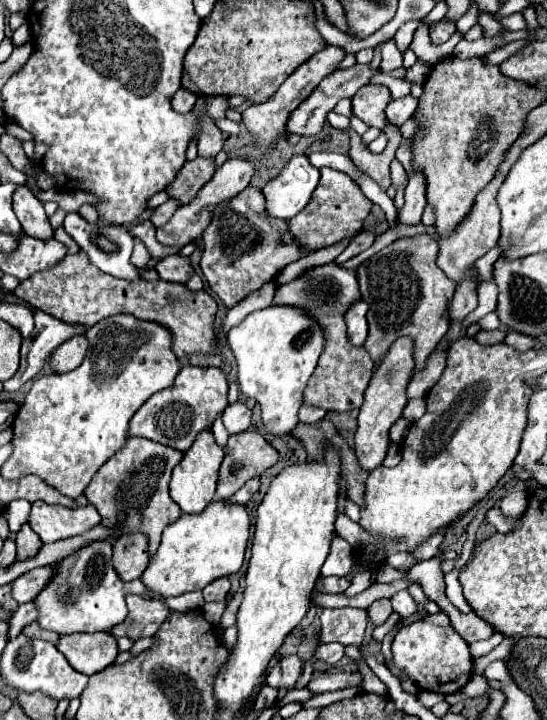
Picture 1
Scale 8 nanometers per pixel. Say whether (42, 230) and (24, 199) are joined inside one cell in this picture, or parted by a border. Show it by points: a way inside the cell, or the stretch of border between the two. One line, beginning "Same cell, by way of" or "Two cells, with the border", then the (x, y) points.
Same cell, by way of (39, 221)

